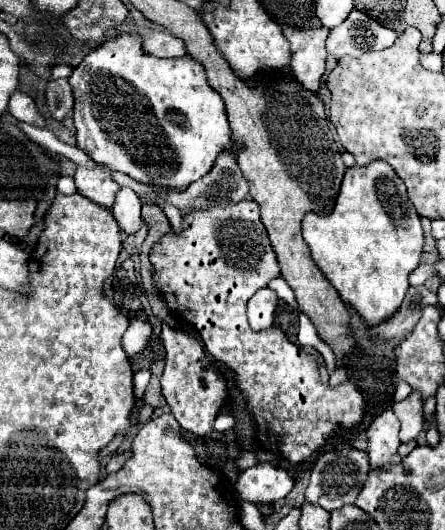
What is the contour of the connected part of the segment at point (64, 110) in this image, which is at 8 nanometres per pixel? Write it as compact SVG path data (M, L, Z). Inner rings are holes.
M65 78L61 80L49 80L47 84L47 106L59 122L65 120L65 116L73 110L73 94L71 86Z

